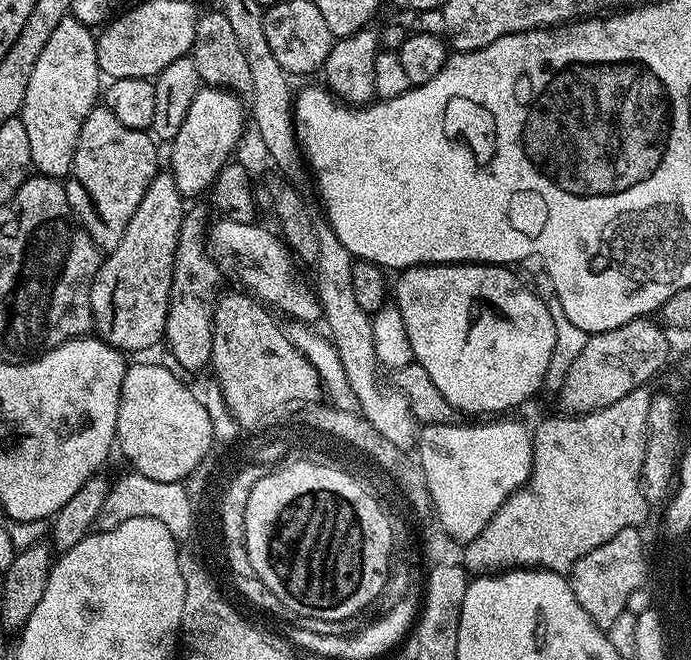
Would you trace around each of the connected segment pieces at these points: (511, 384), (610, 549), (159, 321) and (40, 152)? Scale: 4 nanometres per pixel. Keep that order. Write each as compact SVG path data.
M421 264L414 268L403 269L394 280L394 305L401 312L402 322L413 350L413 361L430 374L430 382L438 386L442 398L450 402L457 413L492 412L488 414L508 414L511 408L524 404L543 384L546 384L550 358L554 354L554 318L550 318L550 310L542 297L537 296L527 283L524 284L515 276L511 267L503 264Z
M640 528L618 530L610 542L602 542L598 550L590 550L570 570L570 583L578 606L590 614L599 628L607 629L618 618L618 614L628 611L630 594L644 588L648 576L648 560L644 557L644 536Z
M157 171L150 186L146 186L146 194L142 194L142 202L138 202L138 210L134 210L134 218L130 218L130 226L126 226L126 234L122 234L122 242L118 242L118 246L111 248L101 259L90 290L92 327L99 339L125 354L137 354L164 340L174 258L185 211L185 197L181 196L171 171Z
M70 14L54 26L54 34L50 34L46 46L42 46L42 54L38 54L38 62L34 62L34 70L30 73L30 82L26 86L26 96L20 107L19 118L26 128L26 142L30 144L32 168L41 176L67 177L72 170L74 150L78 146L78 134L82 130L82 122L86 122L86 114L97 107L98 97L102 92L102 75L96 61L97 37L93 29L78 22Z

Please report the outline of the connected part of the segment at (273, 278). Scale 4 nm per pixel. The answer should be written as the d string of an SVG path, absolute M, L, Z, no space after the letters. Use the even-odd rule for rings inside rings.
M223 218L217 221L216 225L213 223L207 229L206 247L208 255L220 267L225 277L233 276L234 279L241 280L245 284L241 285L261 304L277 313L285 312L292 316L288 318L293 321L313 322L312 320L321 319L319 300L311 287L303 288L300 285L300 280L296 277L297 261L275 231L267 232L266 229L259 228L259 223L256 222L243 224Z

